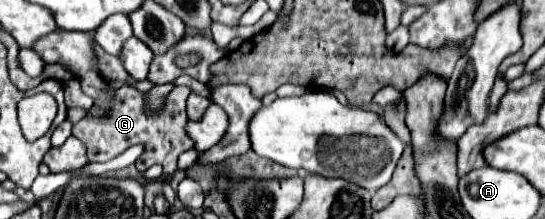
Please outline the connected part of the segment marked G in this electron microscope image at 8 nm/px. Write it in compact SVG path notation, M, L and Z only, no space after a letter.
M122 86L114 92L110 108L102 116L84 116L72 130L76 138L80 138L88 148L90 162L106 162L120 154L125 149L138 143L145 145L142 156L138 158L140 168L150 168L152 164L160 164L164 168L162 176L168 176L178 169L178 156L192 148L192 140L186 136L184 126L188 122L186 116L186 98L190 94L188 86L176 86L168 100L166 108L160 114L148 116L144 112L144 98L142 92L138 92L132 86Z

